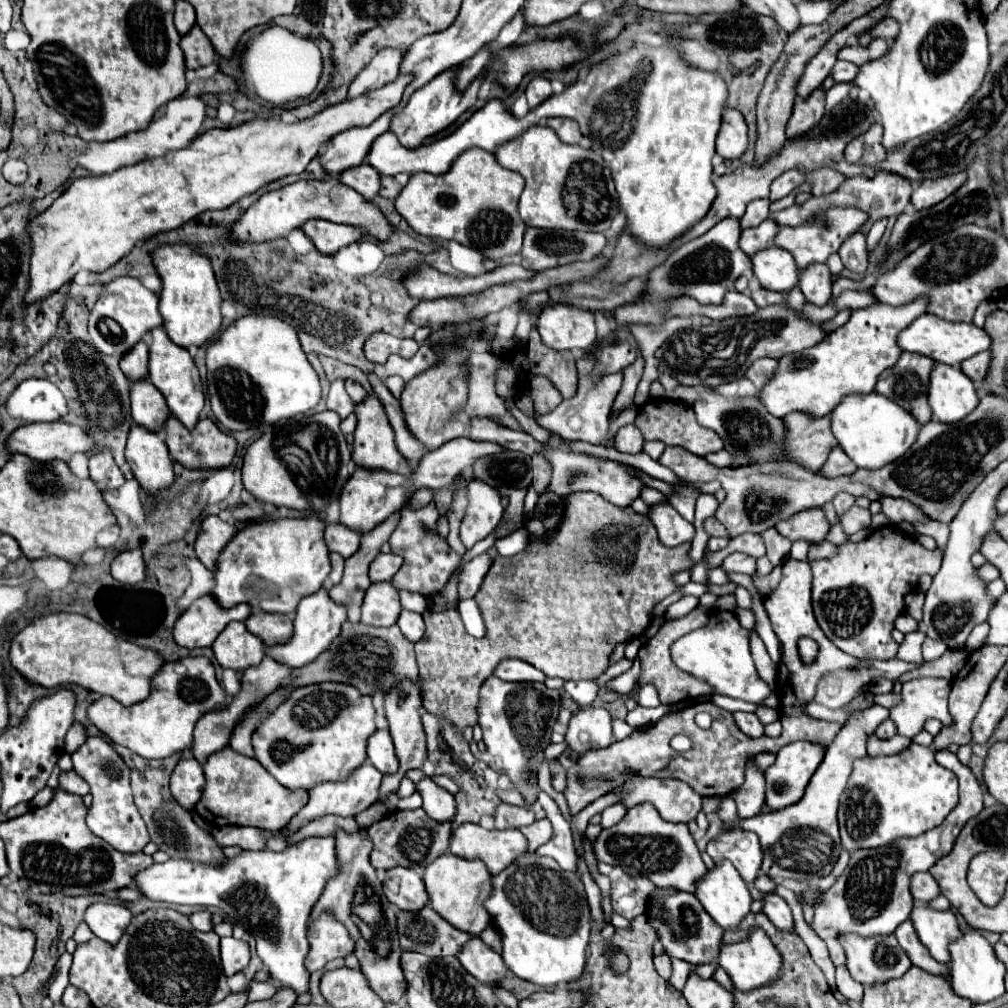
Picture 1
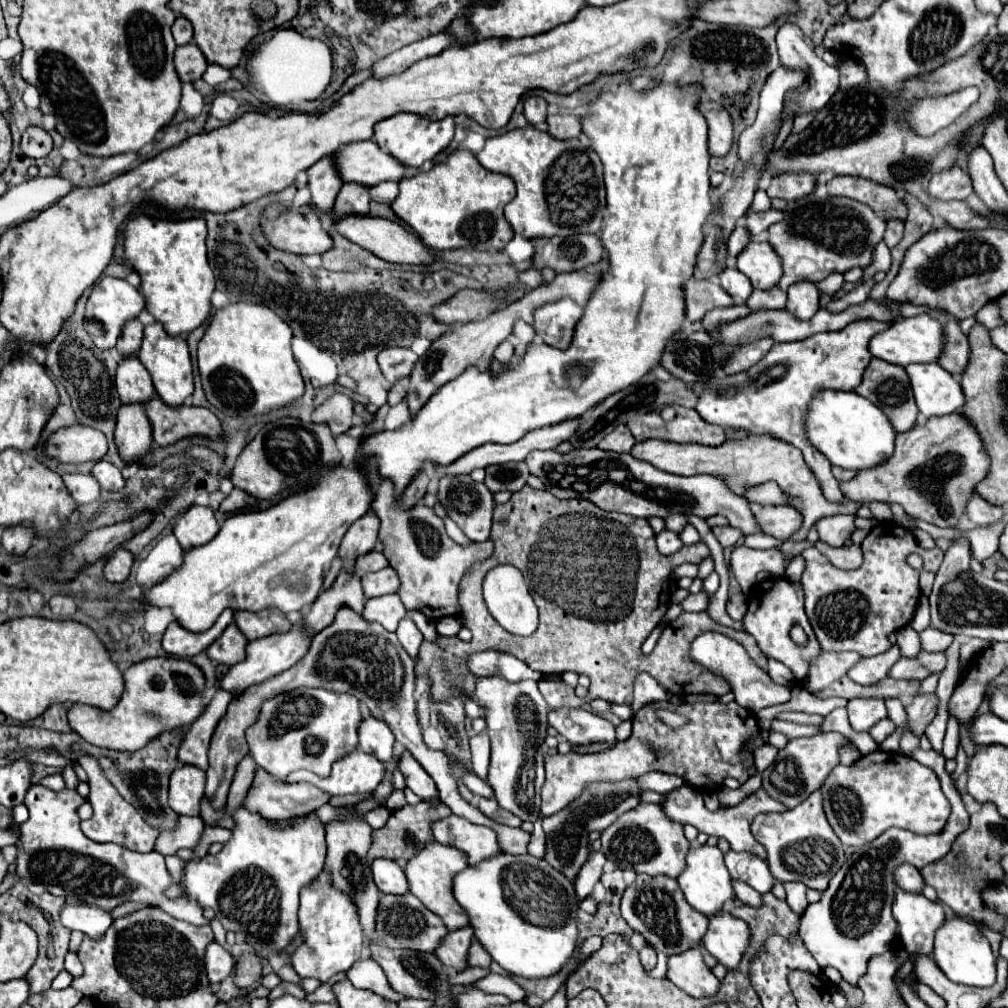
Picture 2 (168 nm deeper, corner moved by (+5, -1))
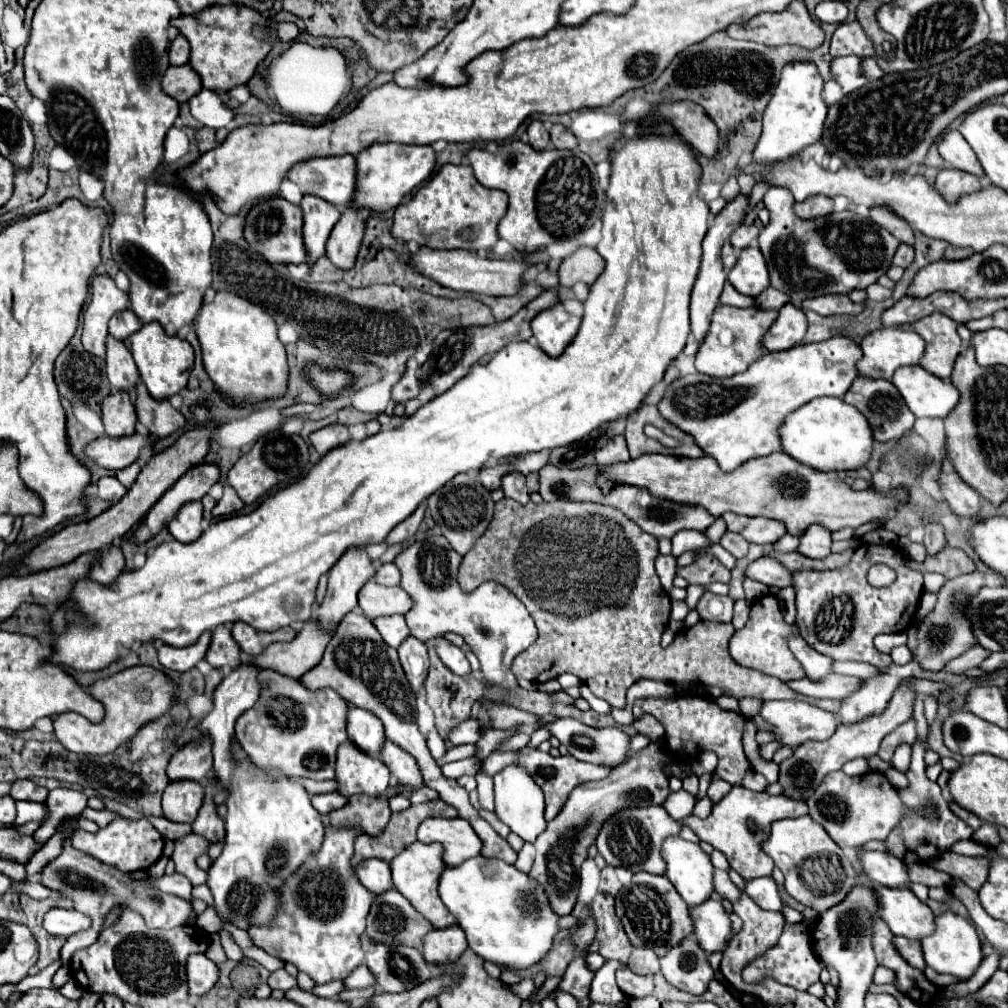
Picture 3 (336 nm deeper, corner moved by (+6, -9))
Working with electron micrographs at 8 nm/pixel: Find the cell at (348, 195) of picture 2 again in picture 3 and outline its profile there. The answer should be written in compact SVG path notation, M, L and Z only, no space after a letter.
M346 208L326 244L326 256L330 262L340 270L350 270L356 262L362 236L364 222L358 220L358 210Z

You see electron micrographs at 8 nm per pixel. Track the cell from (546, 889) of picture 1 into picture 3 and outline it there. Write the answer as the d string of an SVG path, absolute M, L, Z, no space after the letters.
M476 856L460 866L446 866L438 880L438 894L464 930L468 946L484 960L520 970L536 964L552 948L558 916L548 906L542 886L506 862Z

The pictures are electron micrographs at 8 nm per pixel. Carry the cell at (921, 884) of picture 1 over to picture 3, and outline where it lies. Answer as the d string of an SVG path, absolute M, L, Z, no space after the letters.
M856 850L856 860L862 866L862 872L868 874L874 882L882 884L882 886L908 886L908 874L906 874L906 866L904 862L900 862L900 858L888 854L888 852L878 852L874 856L874 852L870 850Z

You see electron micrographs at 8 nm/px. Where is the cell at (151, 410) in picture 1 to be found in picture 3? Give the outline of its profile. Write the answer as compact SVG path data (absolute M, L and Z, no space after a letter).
M110 334L106 342L106 372L108 372L108 380L114 390L132 392L134 386L140 382L136 362L126 342L110 338Z

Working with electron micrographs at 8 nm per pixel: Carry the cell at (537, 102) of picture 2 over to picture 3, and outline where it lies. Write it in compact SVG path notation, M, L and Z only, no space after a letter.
M534 120L530 126L528 126L528 136L530 136L530 146L534 150L546 150L548 144L550 144L550 136L548 132L544 130L542 122Z

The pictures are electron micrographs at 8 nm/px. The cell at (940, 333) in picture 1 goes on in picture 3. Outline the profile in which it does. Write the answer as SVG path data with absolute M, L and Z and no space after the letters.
M888 326L866 334L860 348L862 358L856 364L858 374L866 378L890 380L900 366L918 364L924 354L924 340L916 332Z

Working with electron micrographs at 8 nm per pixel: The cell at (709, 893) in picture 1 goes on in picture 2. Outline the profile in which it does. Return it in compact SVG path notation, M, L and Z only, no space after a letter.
M699 846L691 848L687 854L687 868L677 878L687 902L705 916L713 916L727 908L729 900L735 898L733 882L729 878L729 870L723 862L723 852L715 846Z

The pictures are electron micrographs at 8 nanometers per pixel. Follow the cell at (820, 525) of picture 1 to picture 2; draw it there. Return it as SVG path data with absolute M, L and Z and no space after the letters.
M751 504L751 510L765 534L775 536L777 540L791 538L801 528L801 512L793 506L757 506Z

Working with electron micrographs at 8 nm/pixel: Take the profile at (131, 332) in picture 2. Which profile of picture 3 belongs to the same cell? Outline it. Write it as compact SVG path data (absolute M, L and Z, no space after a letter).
M128 308L128 310L122 310L120 314L114 314L112 316L112 322L108 324L110 328L110 334L118 340L128 340L130 334L138 332L142 326L142 322L136 318L136 314Z

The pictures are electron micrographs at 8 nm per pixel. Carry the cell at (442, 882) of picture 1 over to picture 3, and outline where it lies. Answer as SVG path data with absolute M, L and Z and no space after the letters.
M412 842L406 846L396 858L390 862L392 870L392 884L394 888L410 900L410 904L426 918L434 928L448 928L456 924L452 914L448 914L448 908L442 904L438 896L438 878L440 872L444 870L444 860L442 860L442 846L440 844L422 844L422 842Z

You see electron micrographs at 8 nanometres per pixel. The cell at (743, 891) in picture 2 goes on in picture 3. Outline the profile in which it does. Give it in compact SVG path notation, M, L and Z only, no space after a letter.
M714 870L714 890L716 890L722 898L726 898L726 900L730 900L730 902L734 902L734 900L740 896L740 890L732 884L728 872L724 872L724 870Z

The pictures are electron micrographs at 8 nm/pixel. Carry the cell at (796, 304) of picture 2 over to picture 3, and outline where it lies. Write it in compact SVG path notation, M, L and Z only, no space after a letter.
M784 304L774 324L768 328L768 334L762 338L764 352L780 352L800 344L804 340L806 328L808 322L804 312L794 304Z

